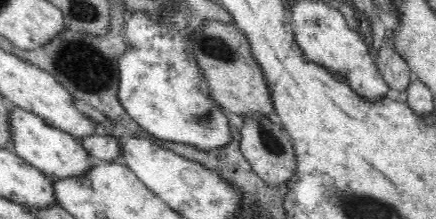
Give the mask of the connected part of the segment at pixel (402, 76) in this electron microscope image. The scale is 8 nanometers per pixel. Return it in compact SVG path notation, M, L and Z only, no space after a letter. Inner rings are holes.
M382 47L378 61L375 61L383 80L389 85L389 89L405 93L413 79L407 61L392 47Z

